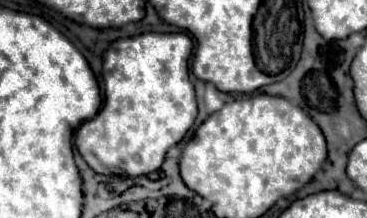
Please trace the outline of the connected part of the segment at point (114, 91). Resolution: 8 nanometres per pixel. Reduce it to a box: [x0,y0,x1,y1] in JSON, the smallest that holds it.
[75,33,197,177]

